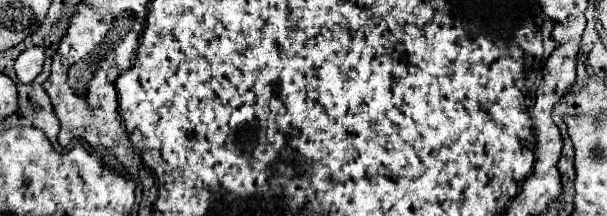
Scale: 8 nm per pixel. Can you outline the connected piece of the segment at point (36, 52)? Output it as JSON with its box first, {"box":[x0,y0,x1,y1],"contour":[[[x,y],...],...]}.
{"box":[16,47,44,83],"contour":[[[28,47],[16,59],[16,77],[20,83],[32,83],[36,75],[42,71],[44,51],[40,47]]]}

